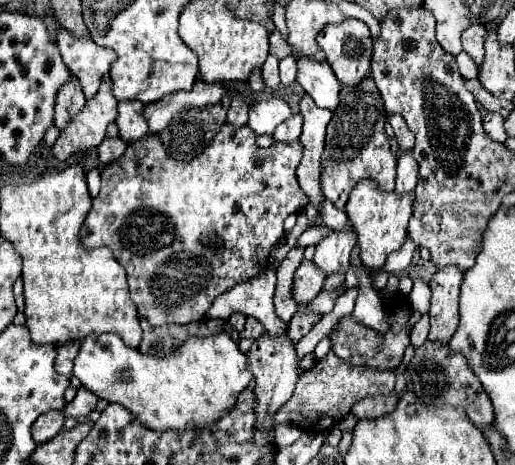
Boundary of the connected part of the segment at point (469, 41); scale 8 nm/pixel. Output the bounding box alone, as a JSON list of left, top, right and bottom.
[461,25,485,65]

